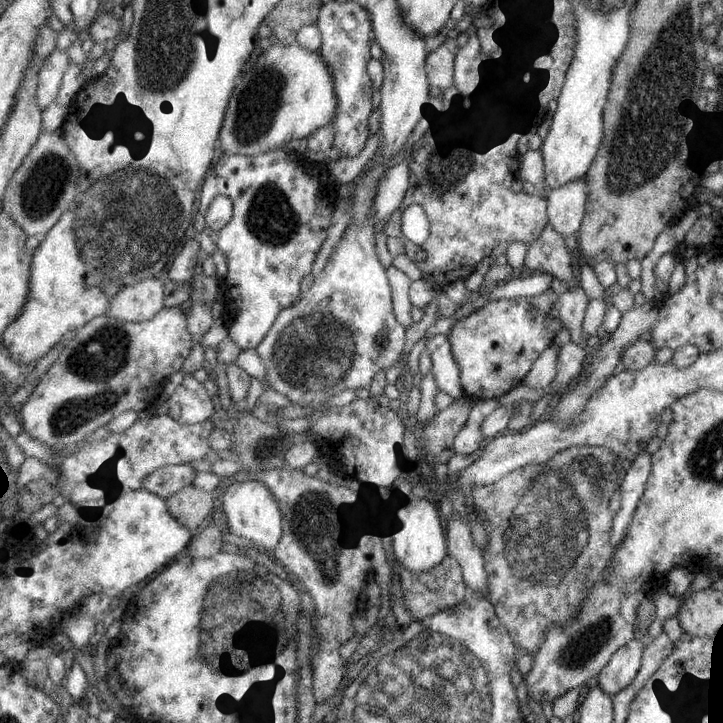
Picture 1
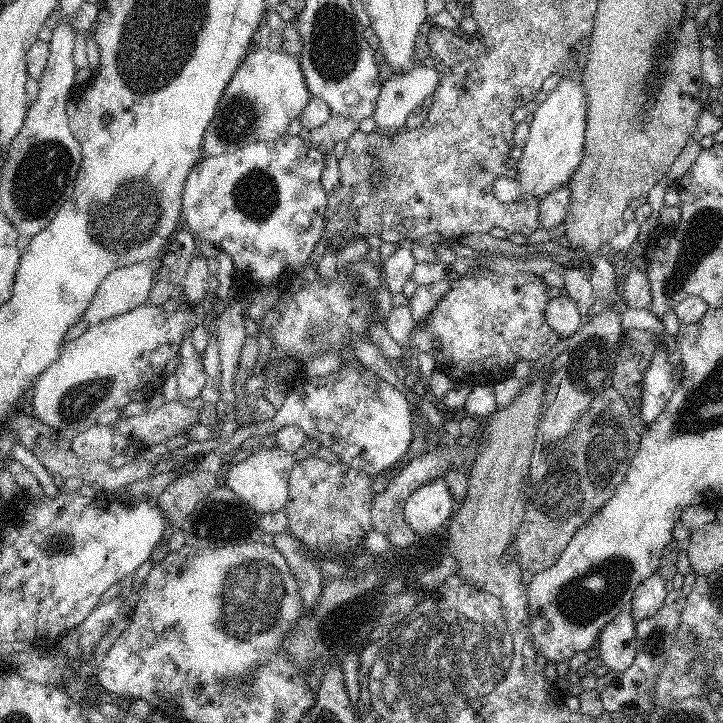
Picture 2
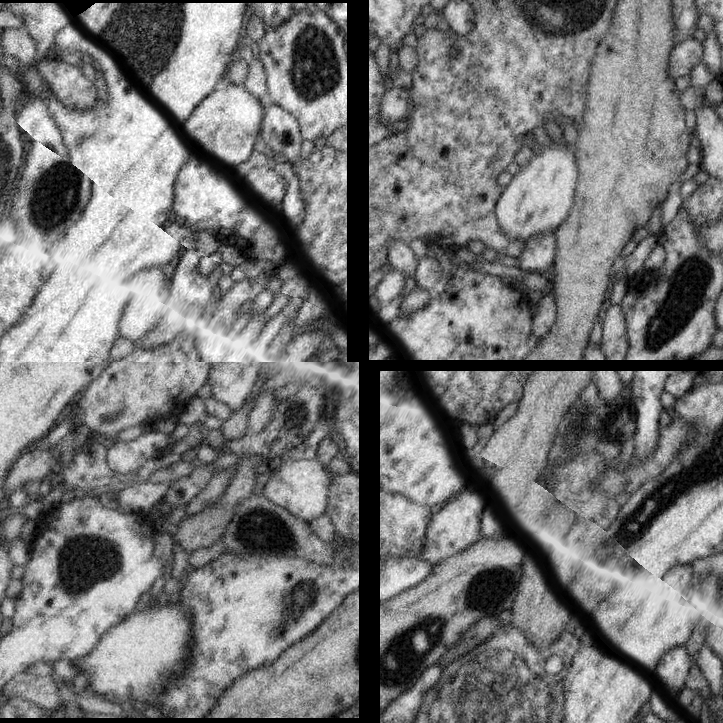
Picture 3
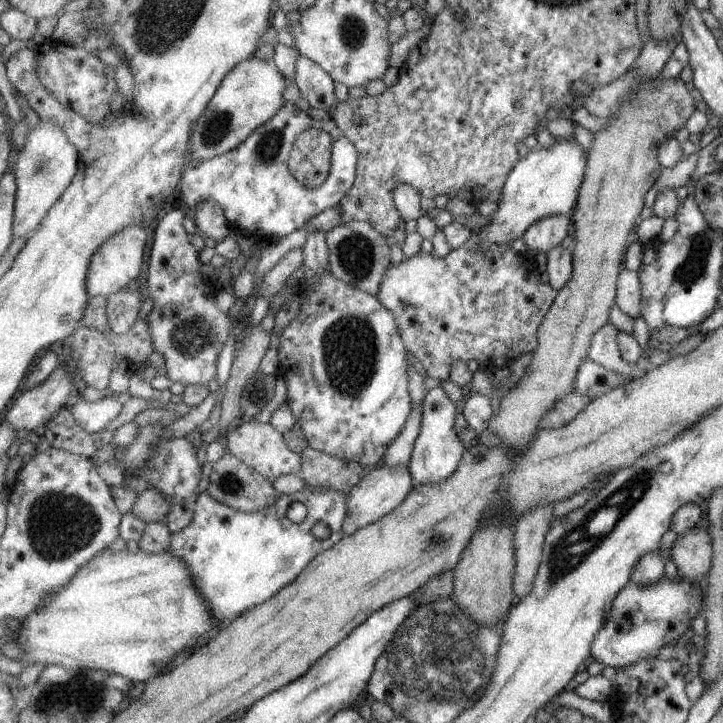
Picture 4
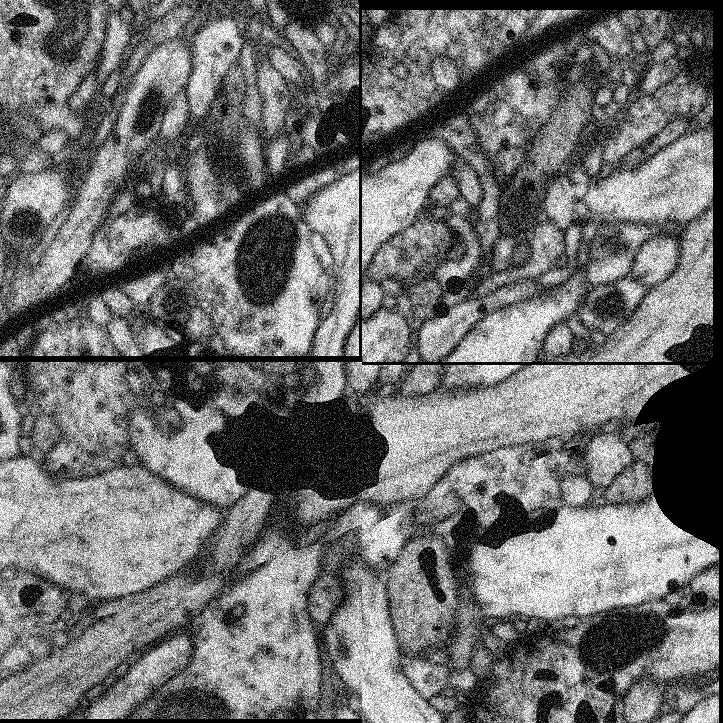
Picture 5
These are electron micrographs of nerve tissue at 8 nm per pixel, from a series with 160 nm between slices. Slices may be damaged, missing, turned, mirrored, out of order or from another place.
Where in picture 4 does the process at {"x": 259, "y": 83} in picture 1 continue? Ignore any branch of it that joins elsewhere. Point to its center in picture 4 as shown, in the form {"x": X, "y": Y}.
{"x": 253, "y": 93}

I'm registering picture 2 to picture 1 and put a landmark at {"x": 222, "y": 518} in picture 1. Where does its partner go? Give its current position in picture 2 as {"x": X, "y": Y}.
{"x": 227, "y": 504}

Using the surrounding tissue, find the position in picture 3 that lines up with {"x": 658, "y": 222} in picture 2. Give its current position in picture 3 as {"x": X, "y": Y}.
{"x": 640, "y": 275}

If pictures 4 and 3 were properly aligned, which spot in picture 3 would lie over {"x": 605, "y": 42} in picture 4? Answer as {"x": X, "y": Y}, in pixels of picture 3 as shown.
{"x": 599, "y": 75}

